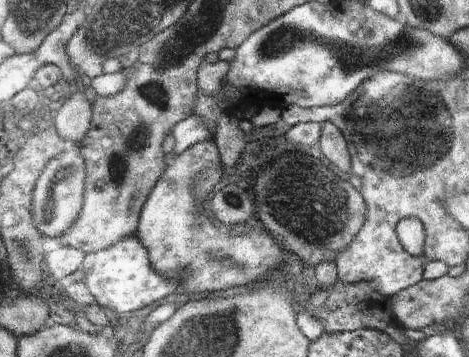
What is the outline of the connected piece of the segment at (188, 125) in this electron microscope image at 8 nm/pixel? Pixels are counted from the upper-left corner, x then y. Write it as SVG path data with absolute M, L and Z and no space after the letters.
M196 114L181 120L172 129L172 136L176 140L174 152L180 154L196 143L213 140L213 130Z

